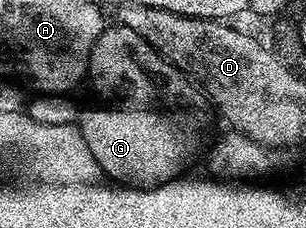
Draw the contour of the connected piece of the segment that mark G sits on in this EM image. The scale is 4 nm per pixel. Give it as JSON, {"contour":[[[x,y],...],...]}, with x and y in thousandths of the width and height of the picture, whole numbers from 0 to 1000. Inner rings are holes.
{"contour":[[[395,105],[350,110],[294,232],[288,325],[297,346],[307,338],[320,465],[255,482],[229,421],[141,412],[95,452],[92,496],[105,526],[131,544],[239,553],[248,539],[288,649],[301,649],[301,684],[314,684],[314,719],[327,719],[363,789],[444,833],[493,833],[500,816],[572,794],[605,750],[595,741],[657,667],[660,636],[667,658],[693,504],[670,408],[546,254],[500,219],[454,149],[431,140],[431,123]]]}

